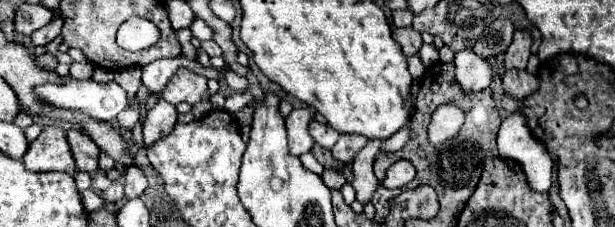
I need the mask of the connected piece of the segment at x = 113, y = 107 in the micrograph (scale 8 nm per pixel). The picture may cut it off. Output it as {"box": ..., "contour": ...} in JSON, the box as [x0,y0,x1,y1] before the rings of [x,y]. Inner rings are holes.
{"box":[35,77,127,121],"contour":[[[65,77],[63,85],[39,85],[35,93],[43,103],[81,111],[99,121],[111,121],[127,107],[127,93],[115,81],[97,83],[93,79],[77,81]]]}

